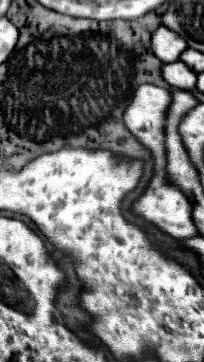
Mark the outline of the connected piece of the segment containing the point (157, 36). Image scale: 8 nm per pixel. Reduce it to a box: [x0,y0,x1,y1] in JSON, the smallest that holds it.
[151,26,187,62]

